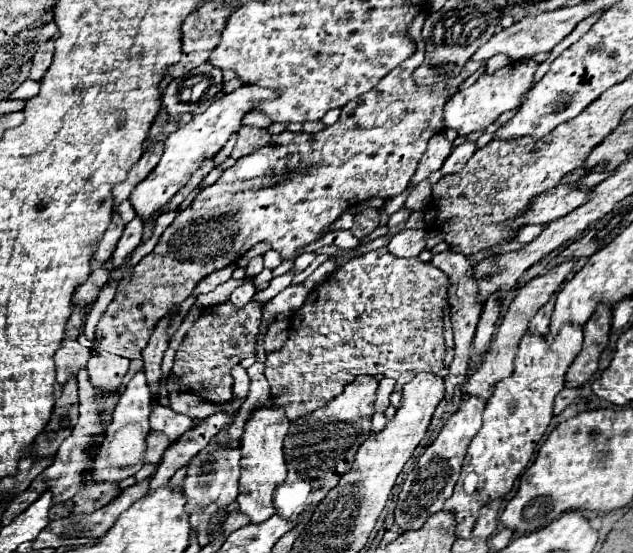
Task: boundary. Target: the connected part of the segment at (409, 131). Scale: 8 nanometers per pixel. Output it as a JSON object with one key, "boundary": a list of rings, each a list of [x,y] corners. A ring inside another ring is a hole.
{"boundary":[[[427,16],[413,20],[409,28],[409,34],[415,38],[417,44],[413,58],[389,72],[389,76],[385,76],[373,90],[365,92],[365,96],[357,96],[357,100],[345,104],[345,108],[341,108],[339,120],[333,126],[327,126],[315,134],[289,130],[275,134],[267,146],[239,158],[237,164],[227,168],[213,186],[207,186],[203,192],[199,192],[197,198],[183,212],[177,214],[177,218],[161,234],[161,240],[153,248],[153,252],[147,254],[133,268],[131,282],[121,292],[117,292],[117,296],[101,316],[95,336],[99,338],[103,350],[123,356],[127,360],[141,360],[141,352],[147,346],[153,322],[165,316],[173,304],[181,304],[207,274],[227,264],[233,264],[261,240],[269,240],[272,249],[279,252],[281,258],[291,260],[305,246],[319,240],[331,226],[331,222],[339,218],[349,206],[375,196],[391,198],[405,190],[417,168],[419,158],[427,148],[427,140],[443,130],[445,102],[457,92],[457,86],[481,66],[479,62],[469,60],[469,64],[465,64],[465,68],[449,82],[415,86],[411,74],[423,62],[425,44],[421,40],[421,28],[425,18]],[[207,212],[223,214],[215,214],[209,218]]]}

